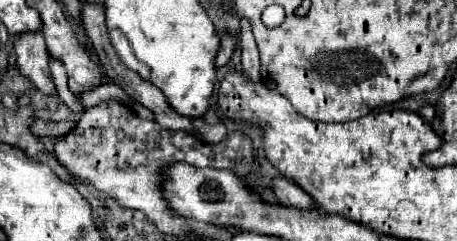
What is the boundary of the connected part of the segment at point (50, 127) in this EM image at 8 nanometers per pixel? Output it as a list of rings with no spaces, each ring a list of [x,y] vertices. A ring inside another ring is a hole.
[[[35,118],[29,124],[29,130],[35,136],[61,136],[61,134],[67,134],[73,126],[75,126],[73,122],[51,122],[51,120],[39,120],[39,118]]]

